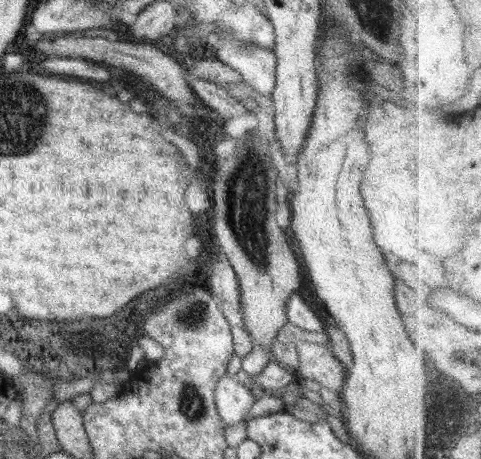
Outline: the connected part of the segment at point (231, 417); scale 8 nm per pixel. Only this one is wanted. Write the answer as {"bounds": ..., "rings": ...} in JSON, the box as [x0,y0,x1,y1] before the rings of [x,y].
{"bounds":[214,375,254,426],"rings":[[[225,375],[217,382],[214,402],[226,426],[244,421],[254,401],[251,391],[238,382],[236,376]]]}

